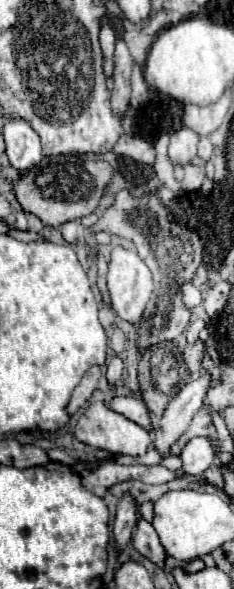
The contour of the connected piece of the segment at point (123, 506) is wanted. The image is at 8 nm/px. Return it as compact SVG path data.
M124 496L118 502L116 520L114 520L114 526L112 526L112 534L114 534L114 542L116 542L118 550L124 550L126 544L130 542L132 530L136 528L138 512L140 512L140 508L138 508L138 504L130 496Z

